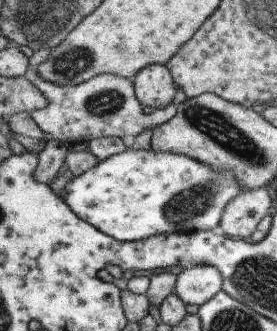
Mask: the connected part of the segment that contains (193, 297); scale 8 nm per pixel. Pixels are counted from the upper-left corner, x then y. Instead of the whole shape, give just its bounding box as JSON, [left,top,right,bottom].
[173,266,222,306]

